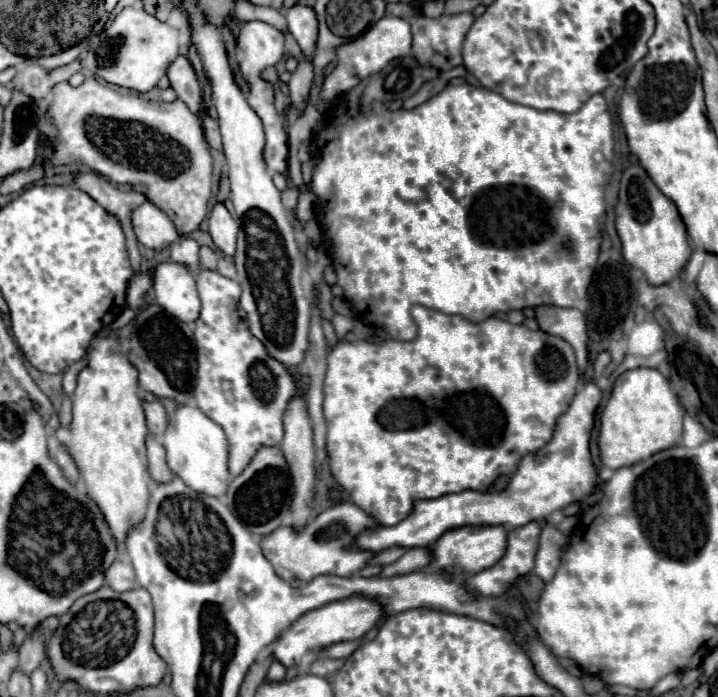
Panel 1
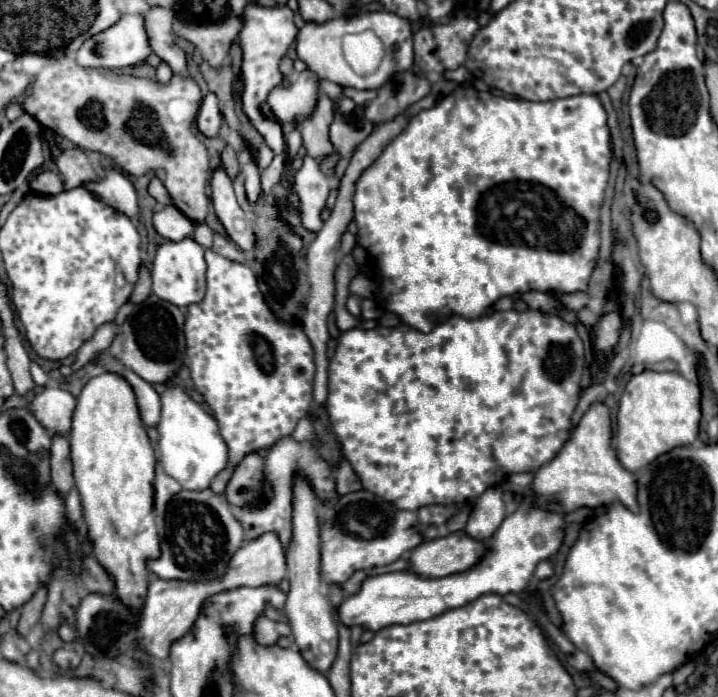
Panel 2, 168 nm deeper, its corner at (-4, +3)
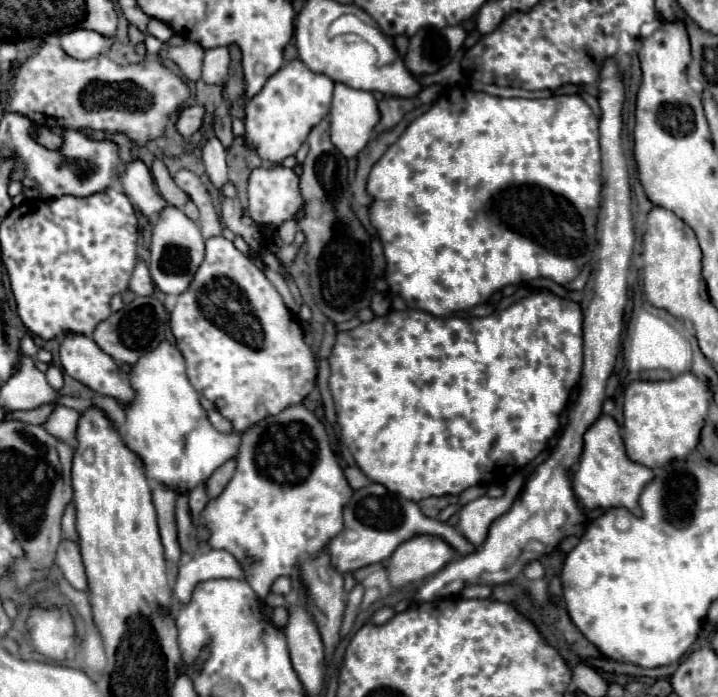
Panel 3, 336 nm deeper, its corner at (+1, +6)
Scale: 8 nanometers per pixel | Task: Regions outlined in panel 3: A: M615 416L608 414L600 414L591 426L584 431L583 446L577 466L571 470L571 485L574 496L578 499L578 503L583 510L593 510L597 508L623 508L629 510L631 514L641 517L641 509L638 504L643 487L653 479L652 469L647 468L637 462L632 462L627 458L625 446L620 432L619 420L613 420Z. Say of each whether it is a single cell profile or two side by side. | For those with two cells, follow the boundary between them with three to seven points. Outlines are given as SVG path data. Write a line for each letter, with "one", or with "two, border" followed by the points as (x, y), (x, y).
A: one

